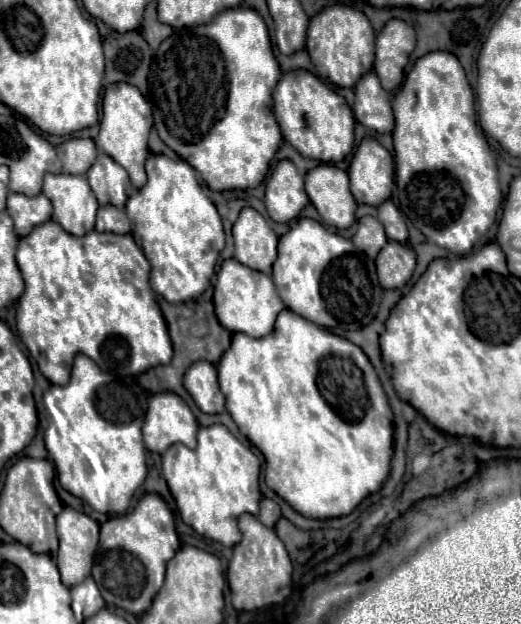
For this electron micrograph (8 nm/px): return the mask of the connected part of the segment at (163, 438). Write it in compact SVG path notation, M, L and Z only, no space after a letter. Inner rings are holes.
M151 395L143 423L143 441L149 451L165 453L165 449L169 449L173 443L183 443L193 449L197 429L197 419L179 395Z

